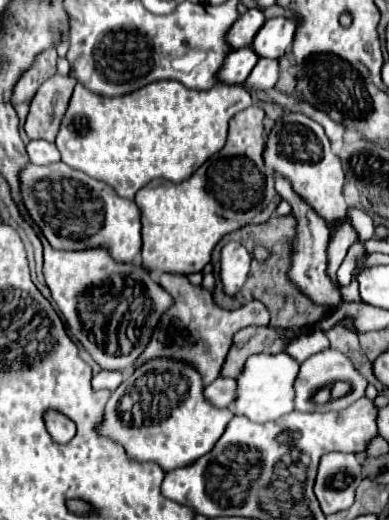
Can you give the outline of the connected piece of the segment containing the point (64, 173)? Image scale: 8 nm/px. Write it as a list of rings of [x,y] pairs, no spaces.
[[[64,162],[50,164],[50,166],[36,166],[30,164],[20,174],[22,180],[22,198],[30,218],[38,224],[42,234],[48,238],[52,248],[56,250],[88,250],[102,246],[106,248],[116,262],[134,262],[142,250],[142,234],[140,234],[140,210],[134,200],[120,198],[112,186],[102,180],[90,178],[80,170],[68,168]]]

